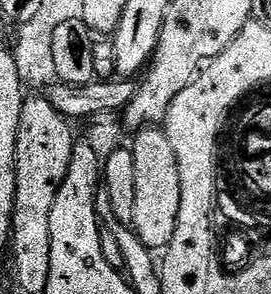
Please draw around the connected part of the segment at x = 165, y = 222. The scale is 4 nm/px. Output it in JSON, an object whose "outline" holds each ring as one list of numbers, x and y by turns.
{"outline":[[152,126,134,133,135,144,130,145,137,177,137,199,133,210,133,222,130,227,135,236,147,248,166,250,173,242,173,230,177,230,177,214,181,210,181,170,177,170,177,154,173,154,173,145,169,142,162,127]]}

